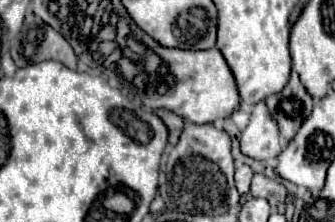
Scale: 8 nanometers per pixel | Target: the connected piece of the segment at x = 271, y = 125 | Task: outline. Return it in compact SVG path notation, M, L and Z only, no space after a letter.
M265 101L257 103L249 125L241 137L241 151L253 159L275 159L283 149L283 139L279 135L277 121L269 115Z

